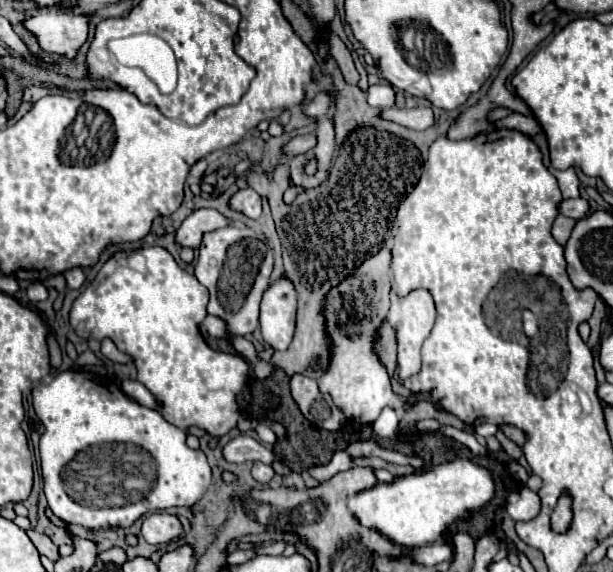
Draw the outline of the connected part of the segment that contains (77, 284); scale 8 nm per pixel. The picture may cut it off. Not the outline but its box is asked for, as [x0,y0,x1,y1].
[64,269,86,289]

